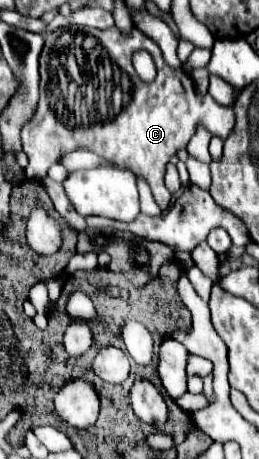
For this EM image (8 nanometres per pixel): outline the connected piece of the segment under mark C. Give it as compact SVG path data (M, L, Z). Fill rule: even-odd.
M68 25L58 27L48 33L44 39L44 49L40 55L40 101L36 115L22 129L22 145L30 163L24 169L28 179L44 179L50 165L58 163L62 153L74 151L78 147L86 147L96 155L104 157L110 163L124 165L140 175L152 189L156 203L166 209L170 205L170 191L164 185L164 173L170 157L188 145L190 137L196 133L198 125L204 125L212 135L222 139L234 127L234 111L232 107L222 107L210 95L202 95L196 91L194 81L180 69L170 69L160 53L156 41L144 35L138 27L132 27L130 35L124 35L116 27L96 29L84 25ZM138 49L146 49L152 59L156 59L158 75L152 83L142 83L132 67L132 53Z

